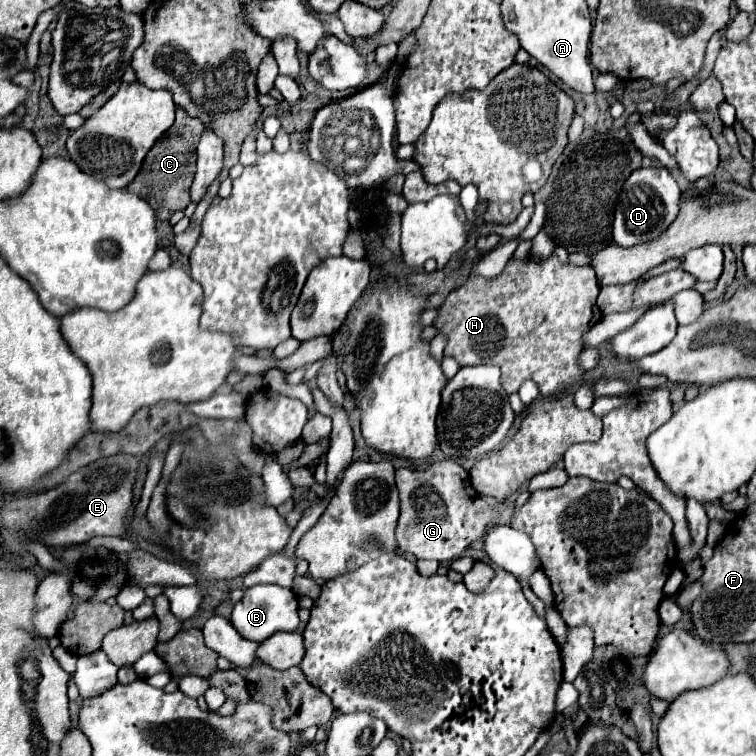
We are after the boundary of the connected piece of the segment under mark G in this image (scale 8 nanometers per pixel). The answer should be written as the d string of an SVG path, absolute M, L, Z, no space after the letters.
M454 459L432 463L426 471L402 467L396 471L396 487L400 493L398 549L414 553L418 559L434 559L438 563L458 559L464 549L482 539L500 517L500 507L490 505L472 489L468 473Z

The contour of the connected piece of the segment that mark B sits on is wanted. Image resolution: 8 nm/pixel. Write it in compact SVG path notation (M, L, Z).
M256 585L244 591L244 597L234 605L234 611L230 615L232 627L248 639L262 643L276 631L296 631L298 627L298 597L294 595L292 589L276 587L276 585Z

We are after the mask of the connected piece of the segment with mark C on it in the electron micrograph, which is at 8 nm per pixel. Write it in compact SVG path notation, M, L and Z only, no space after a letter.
M178 107L174 125L154 143L142 163L140 173L126 187L130 193L136 193L144 201L148 201L160 221L168 221L172 213L184 211L190 203L190 185L196 173L196 145L202 131L204 123L196 117L190 117L182 107Z

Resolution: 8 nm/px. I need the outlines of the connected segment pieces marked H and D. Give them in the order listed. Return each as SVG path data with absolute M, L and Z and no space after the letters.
M550 255L548 259L510 259L504 271L494 279L470 275L462 287L448 295L434 323L438 333L448 337L444 357L456 359L460 367L478 363L498 365L502 369L506 393L516 393L524 381L532 379L542 397L554 397L582 381L584 369L578 365L578 357L584 349L582 335L602 319L602 313L596 307L598 291L600 285L592 267L566 265L556 255Z
M640 167L626 179L620 191L620 199L614 211L612 239L616 235L614 243L620 247L632 247L632 245L648 243L650 239L658 239L672 225L678 211L680 211L680 189L674 177L670 175L670 171Z

